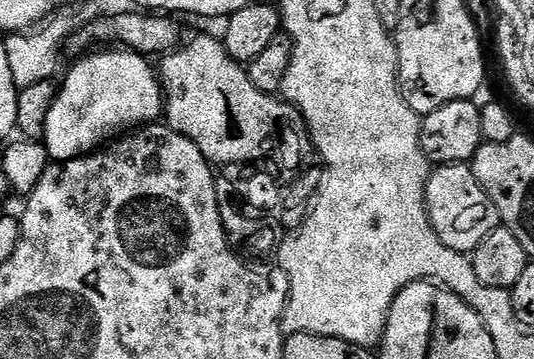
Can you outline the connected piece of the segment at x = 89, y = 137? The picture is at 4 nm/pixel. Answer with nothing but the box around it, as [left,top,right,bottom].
[44,48,164,162]

